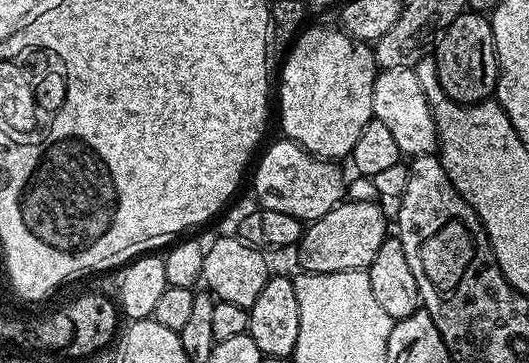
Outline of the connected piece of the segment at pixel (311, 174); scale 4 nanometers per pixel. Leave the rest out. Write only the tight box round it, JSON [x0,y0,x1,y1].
[255,139,344,223]

